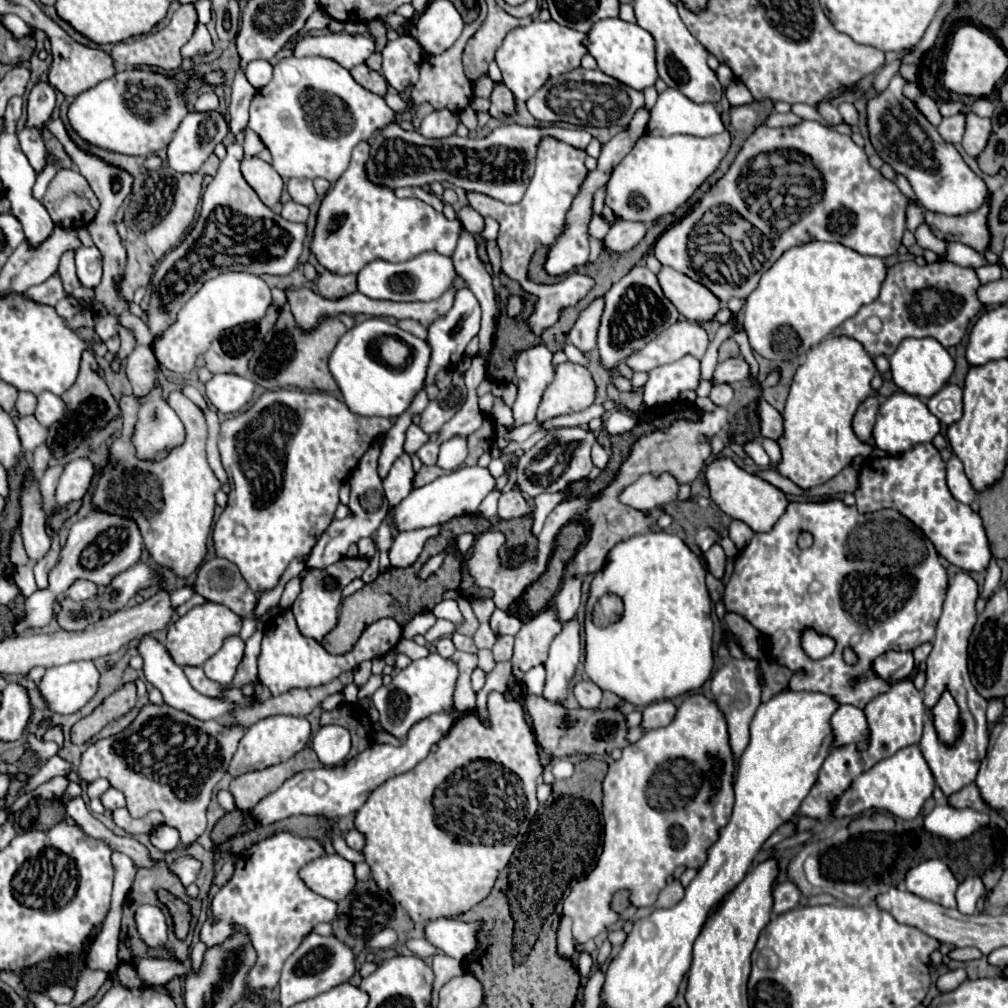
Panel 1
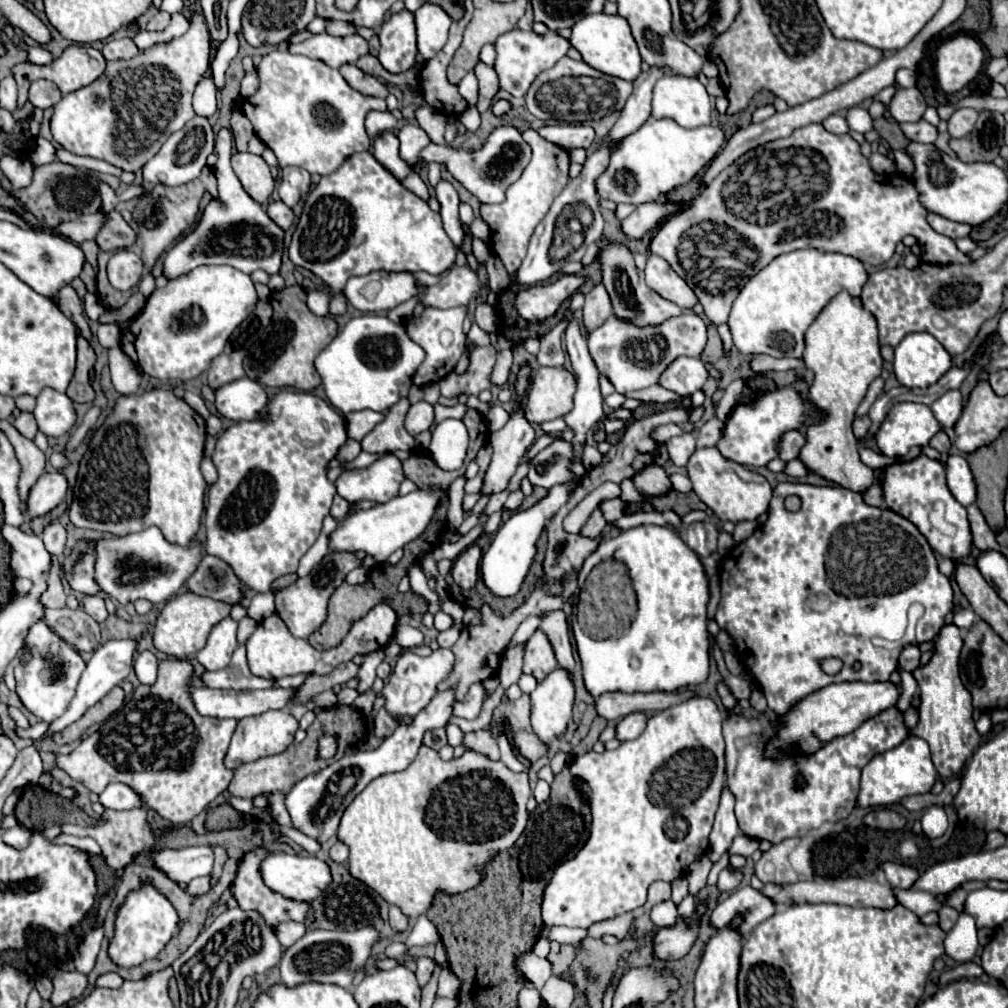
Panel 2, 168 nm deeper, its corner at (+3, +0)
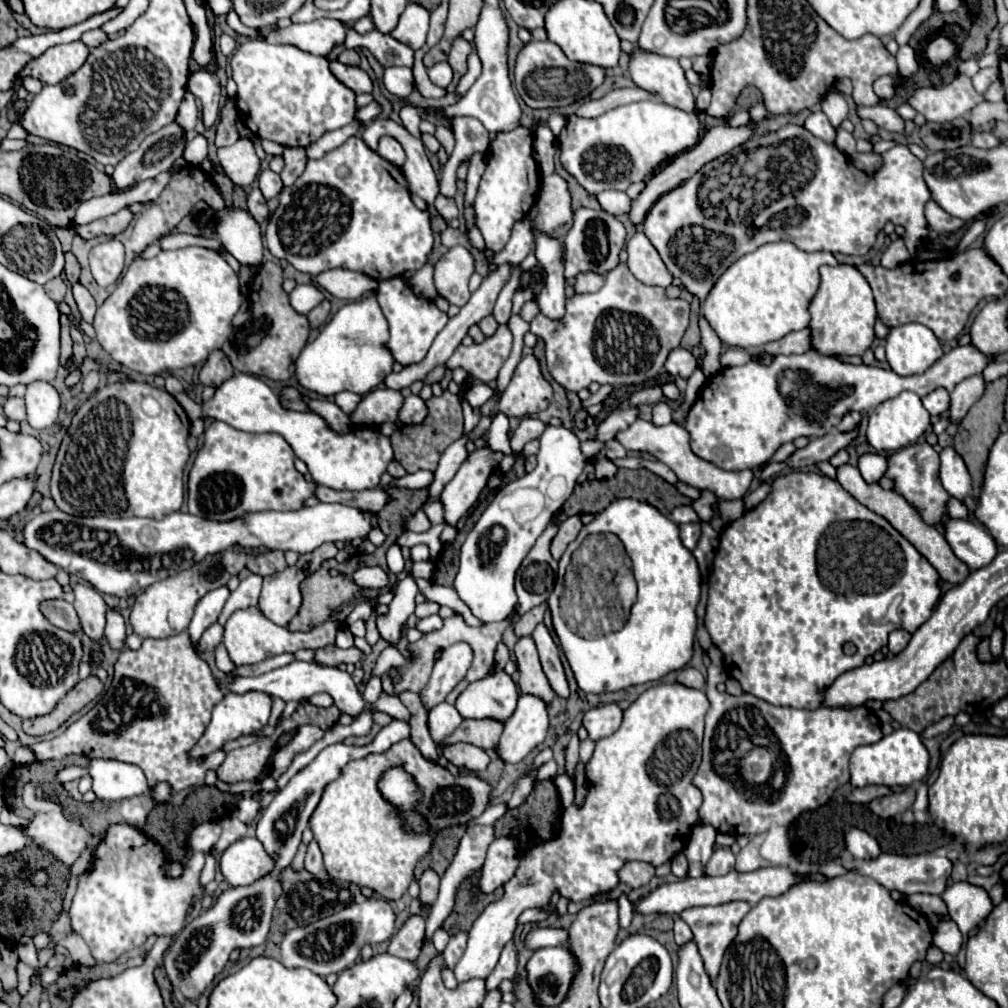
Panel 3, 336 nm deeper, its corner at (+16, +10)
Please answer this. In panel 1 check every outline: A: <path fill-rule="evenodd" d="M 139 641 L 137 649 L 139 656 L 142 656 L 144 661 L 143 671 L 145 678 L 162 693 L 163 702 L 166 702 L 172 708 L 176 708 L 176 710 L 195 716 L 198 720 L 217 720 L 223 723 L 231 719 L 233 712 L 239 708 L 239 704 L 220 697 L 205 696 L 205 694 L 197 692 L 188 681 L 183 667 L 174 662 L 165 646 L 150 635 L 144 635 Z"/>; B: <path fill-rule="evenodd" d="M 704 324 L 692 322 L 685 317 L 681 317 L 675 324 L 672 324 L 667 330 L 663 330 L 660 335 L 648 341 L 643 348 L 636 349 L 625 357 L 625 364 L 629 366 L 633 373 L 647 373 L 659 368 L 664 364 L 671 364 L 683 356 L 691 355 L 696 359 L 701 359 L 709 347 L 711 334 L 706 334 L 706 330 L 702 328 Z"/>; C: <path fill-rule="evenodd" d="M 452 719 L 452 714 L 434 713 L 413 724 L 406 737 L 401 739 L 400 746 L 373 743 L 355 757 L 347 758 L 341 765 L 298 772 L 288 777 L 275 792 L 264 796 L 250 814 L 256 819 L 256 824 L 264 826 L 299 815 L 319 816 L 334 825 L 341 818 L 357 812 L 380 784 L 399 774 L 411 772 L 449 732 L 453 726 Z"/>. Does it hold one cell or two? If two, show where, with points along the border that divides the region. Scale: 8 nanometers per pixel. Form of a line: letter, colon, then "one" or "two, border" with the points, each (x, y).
A: one
B: one
C: one

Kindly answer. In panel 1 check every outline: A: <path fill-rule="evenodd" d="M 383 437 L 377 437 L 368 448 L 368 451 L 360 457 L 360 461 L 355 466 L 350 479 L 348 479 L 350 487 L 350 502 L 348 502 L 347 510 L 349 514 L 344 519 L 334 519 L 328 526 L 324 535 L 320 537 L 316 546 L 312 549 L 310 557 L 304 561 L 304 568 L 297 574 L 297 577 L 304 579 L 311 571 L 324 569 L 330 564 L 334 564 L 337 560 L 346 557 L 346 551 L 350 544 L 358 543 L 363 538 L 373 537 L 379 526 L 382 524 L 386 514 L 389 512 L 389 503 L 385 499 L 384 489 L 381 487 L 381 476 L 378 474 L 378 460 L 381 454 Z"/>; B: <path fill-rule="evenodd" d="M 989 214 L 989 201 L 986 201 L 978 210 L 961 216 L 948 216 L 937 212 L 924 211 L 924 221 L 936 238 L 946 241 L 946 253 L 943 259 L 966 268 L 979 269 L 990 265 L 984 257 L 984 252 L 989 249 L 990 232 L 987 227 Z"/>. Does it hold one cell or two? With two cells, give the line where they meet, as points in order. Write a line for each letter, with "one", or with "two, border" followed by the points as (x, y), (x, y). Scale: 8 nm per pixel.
A: one
B: two, border (946, 242), (959, 241), (983, 253)

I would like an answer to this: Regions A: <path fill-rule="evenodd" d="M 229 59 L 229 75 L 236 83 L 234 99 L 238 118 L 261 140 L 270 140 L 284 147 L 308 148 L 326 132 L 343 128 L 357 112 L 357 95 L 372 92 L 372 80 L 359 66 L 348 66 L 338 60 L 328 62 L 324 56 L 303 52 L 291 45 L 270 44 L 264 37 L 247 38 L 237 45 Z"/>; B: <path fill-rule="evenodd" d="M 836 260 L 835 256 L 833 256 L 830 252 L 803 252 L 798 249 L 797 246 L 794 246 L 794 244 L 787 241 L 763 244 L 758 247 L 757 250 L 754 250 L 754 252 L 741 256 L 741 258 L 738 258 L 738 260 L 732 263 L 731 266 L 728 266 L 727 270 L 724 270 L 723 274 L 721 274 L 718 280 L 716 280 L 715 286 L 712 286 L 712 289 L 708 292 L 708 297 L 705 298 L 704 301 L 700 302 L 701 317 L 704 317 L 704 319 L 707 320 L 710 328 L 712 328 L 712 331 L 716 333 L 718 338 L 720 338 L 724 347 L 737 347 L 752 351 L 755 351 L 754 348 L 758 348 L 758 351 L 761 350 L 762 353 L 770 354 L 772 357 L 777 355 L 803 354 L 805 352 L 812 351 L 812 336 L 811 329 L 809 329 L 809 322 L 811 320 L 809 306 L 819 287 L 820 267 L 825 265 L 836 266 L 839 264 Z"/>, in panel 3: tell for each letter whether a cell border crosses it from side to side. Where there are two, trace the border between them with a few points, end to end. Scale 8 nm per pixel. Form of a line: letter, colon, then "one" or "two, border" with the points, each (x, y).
A: two, border (329, 62), (328, 69), (331, 73), (356, 95)
B: two, border (808, 327), (791, 331), (778, 339), (768, 341), (761, 350)

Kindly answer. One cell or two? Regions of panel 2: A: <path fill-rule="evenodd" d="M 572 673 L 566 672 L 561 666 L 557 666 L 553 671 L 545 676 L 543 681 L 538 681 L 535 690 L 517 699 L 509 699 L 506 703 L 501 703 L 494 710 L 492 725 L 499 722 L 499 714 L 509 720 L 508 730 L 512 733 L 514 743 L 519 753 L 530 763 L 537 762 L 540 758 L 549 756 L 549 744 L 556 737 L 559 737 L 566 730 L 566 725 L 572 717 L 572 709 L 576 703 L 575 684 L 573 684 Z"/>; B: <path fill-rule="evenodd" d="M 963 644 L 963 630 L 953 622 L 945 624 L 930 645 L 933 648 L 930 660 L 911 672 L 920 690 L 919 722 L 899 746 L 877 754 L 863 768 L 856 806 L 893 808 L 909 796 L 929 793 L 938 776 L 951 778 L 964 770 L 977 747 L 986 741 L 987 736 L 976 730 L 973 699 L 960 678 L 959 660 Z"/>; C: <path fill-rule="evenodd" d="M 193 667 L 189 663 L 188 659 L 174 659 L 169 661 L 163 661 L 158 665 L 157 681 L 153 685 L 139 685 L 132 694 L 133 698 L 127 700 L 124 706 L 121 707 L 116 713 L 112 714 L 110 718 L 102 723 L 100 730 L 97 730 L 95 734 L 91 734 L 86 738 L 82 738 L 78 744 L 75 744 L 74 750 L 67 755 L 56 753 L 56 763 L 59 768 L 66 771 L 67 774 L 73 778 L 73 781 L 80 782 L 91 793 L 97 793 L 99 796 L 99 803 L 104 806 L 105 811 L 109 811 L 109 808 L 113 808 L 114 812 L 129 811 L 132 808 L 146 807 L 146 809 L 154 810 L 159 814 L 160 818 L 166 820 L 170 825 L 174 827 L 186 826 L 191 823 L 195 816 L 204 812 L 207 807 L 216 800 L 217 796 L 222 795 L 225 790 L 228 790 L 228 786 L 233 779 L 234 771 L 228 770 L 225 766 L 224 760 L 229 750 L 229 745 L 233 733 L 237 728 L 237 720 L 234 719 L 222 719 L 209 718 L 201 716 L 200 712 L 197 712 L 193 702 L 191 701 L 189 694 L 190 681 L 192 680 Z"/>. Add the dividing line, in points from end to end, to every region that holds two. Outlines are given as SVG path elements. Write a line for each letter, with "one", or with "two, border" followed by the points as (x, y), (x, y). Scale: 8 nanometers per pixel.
A: two, border (530, 695), (529, 707), (532, 729), (548, 745)
B: two, border (909, 736), (916, 735), (926, 743), (930, 760), (938, 775)
C: two, border (98, 794), (109, 783), (119, 781), (126, 783), (136, 793), (144, 806)

